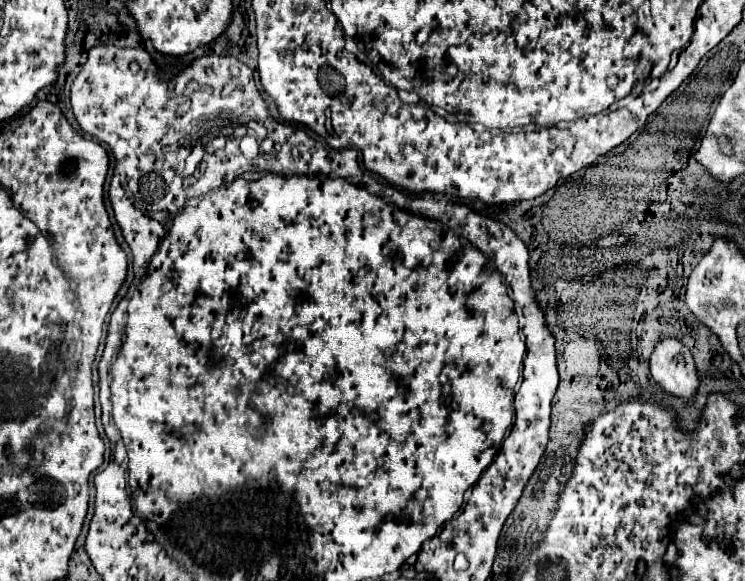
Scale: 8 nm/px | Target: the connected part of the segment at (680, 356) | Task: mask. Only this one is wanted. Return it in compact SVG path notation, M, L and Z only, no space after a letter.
M663 339L651 353L651 375L667 391L691 399L699 385L699 375L689 349L679 339Z

